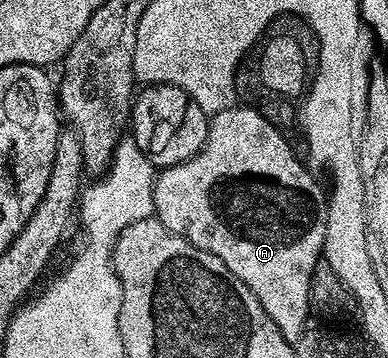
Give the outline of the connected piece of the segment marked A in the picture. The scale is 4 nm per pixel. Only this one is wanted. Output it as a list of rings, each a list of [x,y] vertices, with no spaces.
[[[232,106],[214,113],[207,125],[207,137],[193,158],[162,169],[155,177],[154,215],[167,231],[185,238],[193,246],[221,258],[225,266],[265,306],[277,330],[289,341],[297,341],[308,331],[307,315],[313,311],[311,279],[323,254],[327,225],[327,193],[308,172],[302,159],[295,157],[291,144],[280,129],[256,108]]]

